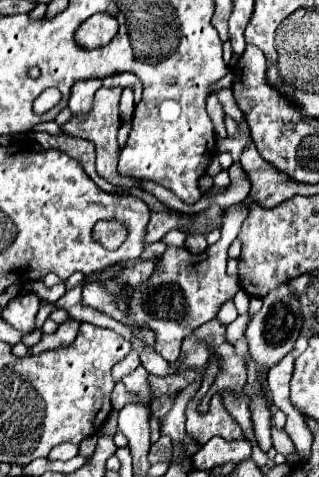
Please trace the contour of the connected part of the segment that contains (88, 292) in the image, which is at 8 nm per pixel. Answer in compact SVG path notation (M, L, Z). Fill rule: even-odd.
M89 282L87 286L83 286L81 298L83 298L83 306L95 308L95 310L99 310L99 312L111 316L111 318L113 318L113 314L115 314L115 318L117 318L119 322L123 322L123 314L121 314L121 310L117 310L115 300L107 294L107 290L99 288L99 284Z

